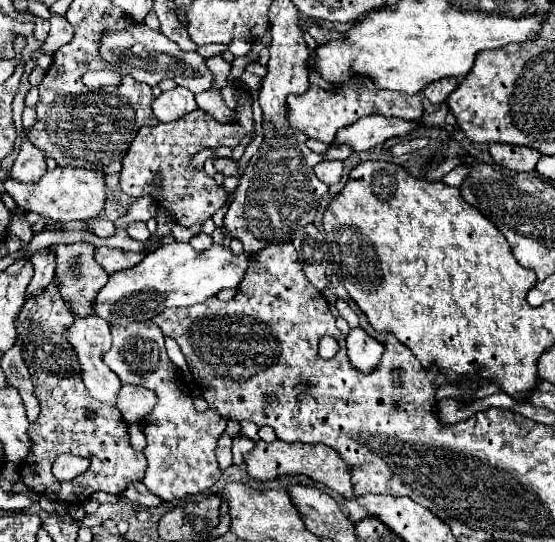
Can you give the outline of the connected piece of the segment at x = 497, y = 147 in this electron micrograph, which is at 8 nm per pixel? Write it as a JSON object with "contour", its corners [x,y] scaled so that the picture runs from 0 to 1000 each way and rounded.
{"contour":[[[881,266],[881,280],[892,303],[924,314],[924,317],[960,317],[971,295],[971,280],[950,269],[924,269],[924,266]]]}

